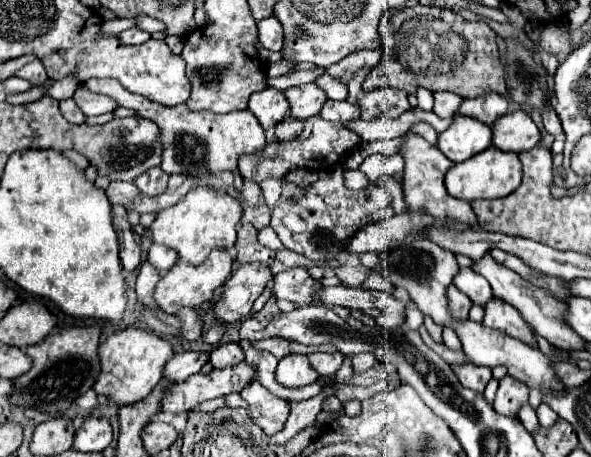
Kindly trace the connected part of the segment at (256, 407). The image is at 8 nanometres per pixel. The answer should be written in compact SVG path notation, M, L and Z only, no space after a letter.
M254 380L250 388L244 388L240 396L250 404L252 420L264 430L266 436L272 436L284 428L290 414L290 402L274 396L258 380Z

